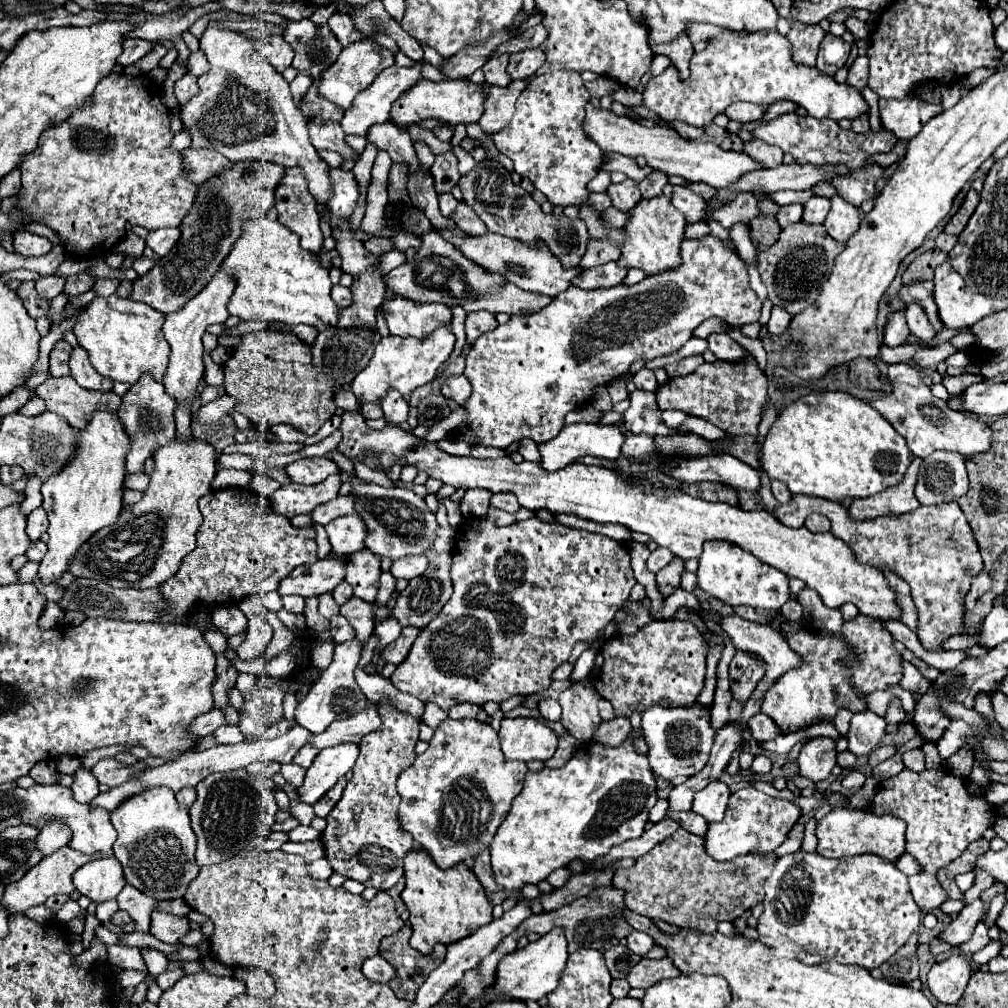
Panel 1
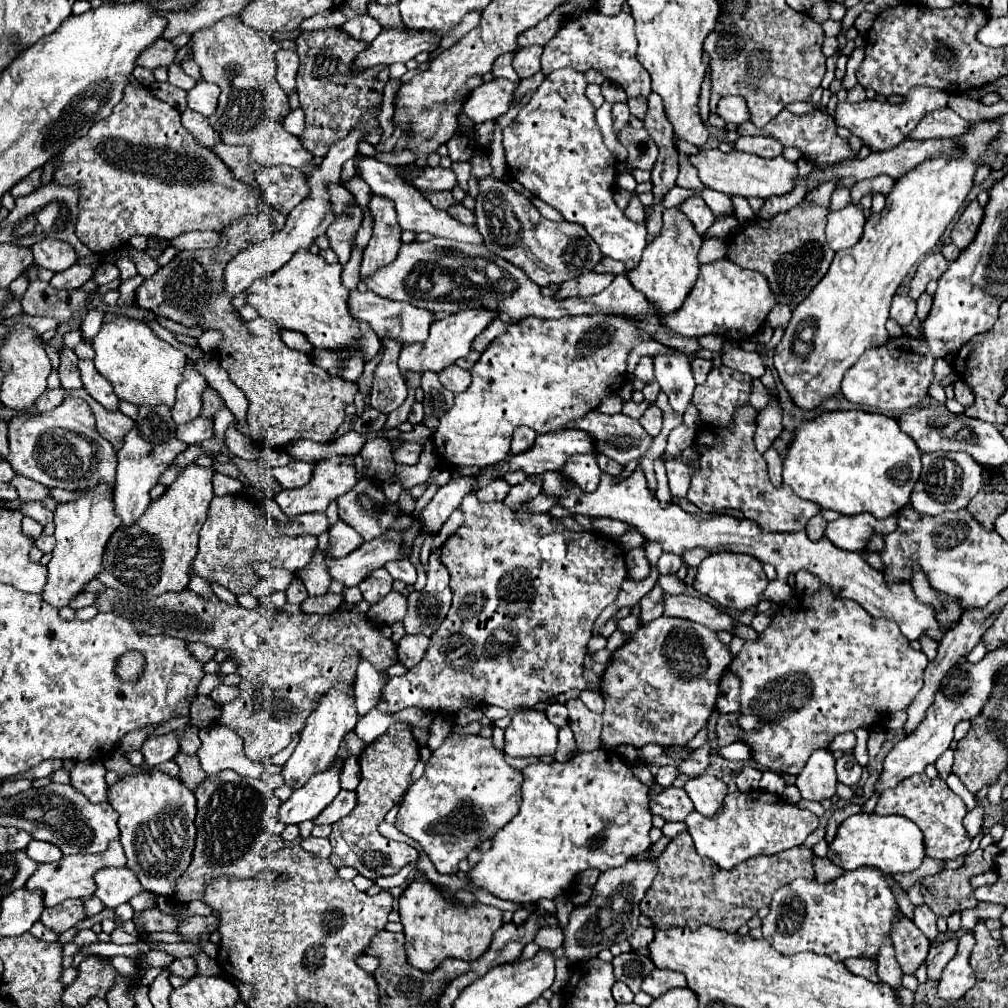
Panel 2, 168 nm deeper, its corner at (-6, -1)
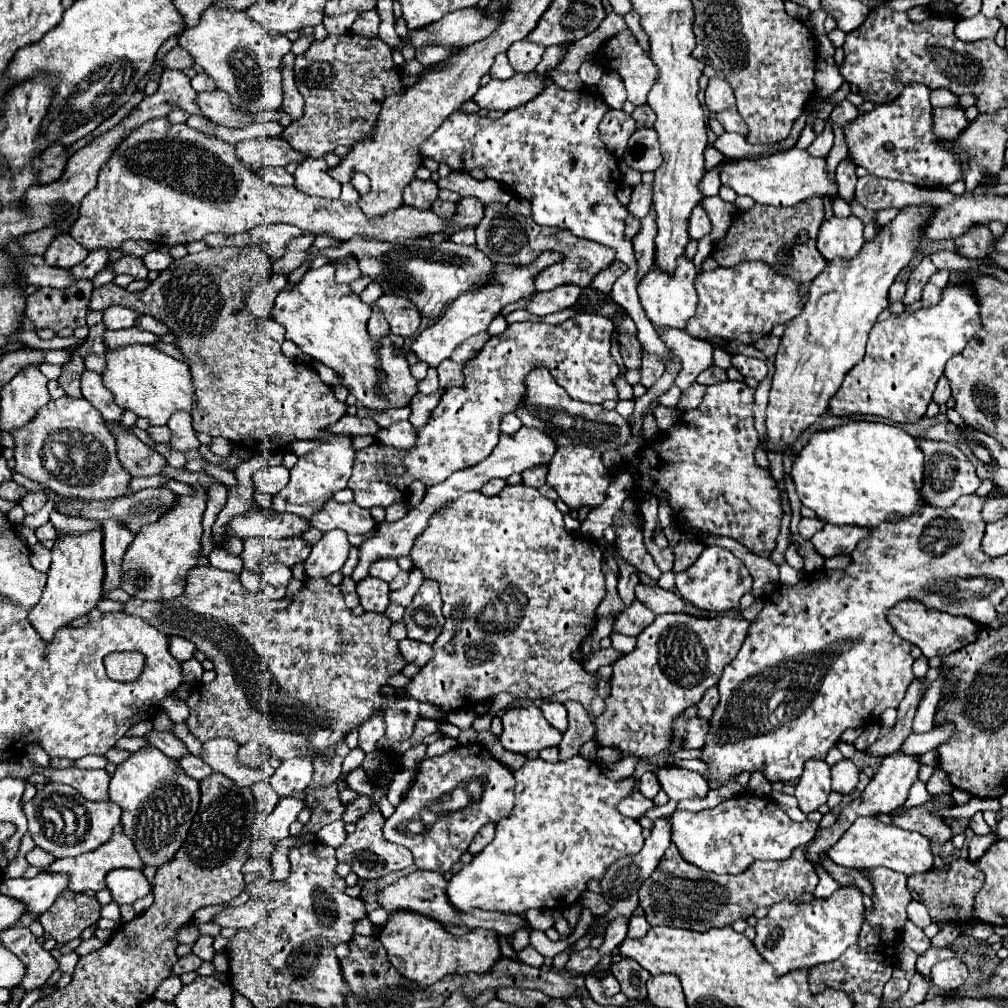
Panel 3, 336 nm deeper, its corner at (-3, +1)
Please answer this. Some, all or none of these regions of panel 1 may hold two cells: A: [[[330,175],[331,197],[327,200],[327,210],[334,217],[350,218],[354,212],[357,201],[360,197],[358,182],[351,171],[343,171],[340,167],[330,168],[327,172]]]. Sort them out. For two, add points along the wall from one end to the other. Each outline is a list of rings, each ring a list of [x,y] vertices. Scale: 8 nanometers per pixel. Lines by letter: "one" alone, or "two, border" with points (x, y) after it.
A: one

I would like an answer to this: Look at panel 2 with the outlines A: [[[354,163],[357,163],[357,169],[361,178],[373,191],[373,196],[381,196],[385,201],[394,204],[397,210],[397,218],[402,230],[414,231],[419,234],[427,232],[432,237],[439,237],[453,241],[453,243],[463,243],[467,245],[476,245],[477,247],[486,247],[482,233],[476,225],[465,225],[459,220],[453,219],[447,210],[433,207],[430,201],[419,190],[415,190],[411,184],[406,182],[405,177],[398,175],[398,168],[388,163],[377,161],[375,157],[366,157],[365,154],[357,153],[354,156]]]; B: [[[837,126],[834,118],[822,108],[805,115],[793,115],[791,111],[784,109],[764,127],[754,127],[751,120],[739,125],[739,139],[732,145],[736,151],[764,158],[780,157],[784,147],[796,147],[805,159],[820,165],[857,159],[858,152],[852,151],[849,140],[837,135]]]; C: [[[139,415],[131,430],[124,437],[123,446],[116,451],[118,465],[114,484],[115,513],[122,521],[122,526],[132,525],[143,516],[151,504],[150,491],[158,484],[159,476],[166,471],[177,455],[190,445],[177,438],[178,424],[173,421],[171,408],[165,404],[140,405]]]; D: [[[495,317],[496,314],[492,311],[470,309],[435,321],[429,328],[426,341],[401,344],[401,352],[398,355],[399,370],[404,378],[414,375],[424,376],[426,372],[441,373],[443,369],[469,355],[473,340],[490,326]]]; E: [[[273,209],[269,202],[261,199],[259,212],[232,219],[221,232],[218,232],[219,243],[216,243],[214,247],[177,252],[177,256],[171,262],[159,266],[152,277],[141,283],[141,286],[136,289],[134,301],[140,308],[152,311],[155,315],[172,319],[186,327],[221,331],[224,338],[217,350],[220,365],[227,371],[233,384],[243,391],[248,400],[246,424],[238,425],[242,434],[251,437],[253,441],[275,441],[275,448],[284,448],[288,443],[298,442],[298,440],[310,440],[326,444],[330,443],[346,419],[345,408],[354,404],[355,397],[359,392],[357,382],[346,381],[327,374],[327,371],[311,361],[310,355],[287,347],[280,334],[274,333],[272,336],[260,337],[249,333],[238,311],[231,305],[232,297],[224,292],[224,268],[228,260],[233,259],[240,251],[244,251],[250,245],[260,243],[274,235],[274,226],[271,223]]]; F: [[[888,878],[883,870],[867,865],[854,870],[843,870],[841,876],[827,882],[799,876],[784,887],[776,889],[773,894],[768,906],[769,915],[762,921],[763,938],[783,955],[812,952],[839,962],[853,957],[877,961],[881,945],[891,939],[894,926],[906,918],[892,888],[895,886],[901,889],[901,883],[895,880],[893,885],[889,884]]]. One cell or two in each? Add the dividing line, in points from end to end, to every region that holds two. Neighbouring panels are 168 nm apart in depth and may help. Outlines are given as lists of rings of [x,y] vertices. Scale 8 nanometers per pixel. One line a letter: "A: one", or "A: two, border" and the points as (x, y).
A: one
B: two, border (740, 136), (770, 136), (783, 148)
C: one
D: one
E: one
F: one

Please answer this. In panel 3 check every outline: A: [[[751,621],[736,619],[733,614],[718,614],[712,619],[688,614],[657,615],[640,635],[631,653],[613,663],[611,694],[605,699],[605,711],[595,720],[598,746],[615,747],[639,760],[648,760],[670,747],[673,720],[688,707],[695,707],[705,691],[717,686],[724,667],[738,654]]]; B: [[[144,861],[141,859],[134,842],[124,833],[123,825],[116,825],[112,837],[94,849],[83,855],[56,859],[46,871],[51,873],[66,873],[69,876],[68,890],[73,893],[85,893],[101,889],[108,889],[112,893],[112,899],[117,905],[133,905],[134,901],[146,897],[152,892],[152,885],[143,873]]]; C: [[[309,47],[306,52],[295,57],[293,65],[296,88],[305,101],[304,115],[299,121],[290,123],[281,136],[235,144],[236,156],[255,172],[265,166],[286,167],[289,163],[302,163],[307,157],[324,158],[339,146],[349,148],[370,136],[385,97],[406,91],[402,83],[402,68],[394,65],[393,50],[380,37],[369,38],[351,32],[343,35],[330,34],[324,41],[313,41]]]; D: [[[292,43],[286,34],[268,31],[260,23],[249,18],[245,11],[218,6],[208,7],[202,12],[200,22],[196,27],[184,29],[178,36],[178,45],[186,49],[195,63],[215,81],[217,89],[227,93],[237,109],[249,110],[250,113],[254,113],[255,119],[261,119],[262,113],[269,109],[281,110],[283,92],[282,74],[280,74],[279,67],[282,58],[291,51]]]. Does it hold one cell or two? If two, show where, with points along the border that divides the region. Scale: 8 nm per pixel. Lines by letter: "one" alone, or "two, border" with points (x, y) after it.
A: one
B: two, border (141, 870), (130, 867), (114, 868), (104, 878), (107, 888)
C: two, border (280, 137), (293, 148), (306, 157)
D: one

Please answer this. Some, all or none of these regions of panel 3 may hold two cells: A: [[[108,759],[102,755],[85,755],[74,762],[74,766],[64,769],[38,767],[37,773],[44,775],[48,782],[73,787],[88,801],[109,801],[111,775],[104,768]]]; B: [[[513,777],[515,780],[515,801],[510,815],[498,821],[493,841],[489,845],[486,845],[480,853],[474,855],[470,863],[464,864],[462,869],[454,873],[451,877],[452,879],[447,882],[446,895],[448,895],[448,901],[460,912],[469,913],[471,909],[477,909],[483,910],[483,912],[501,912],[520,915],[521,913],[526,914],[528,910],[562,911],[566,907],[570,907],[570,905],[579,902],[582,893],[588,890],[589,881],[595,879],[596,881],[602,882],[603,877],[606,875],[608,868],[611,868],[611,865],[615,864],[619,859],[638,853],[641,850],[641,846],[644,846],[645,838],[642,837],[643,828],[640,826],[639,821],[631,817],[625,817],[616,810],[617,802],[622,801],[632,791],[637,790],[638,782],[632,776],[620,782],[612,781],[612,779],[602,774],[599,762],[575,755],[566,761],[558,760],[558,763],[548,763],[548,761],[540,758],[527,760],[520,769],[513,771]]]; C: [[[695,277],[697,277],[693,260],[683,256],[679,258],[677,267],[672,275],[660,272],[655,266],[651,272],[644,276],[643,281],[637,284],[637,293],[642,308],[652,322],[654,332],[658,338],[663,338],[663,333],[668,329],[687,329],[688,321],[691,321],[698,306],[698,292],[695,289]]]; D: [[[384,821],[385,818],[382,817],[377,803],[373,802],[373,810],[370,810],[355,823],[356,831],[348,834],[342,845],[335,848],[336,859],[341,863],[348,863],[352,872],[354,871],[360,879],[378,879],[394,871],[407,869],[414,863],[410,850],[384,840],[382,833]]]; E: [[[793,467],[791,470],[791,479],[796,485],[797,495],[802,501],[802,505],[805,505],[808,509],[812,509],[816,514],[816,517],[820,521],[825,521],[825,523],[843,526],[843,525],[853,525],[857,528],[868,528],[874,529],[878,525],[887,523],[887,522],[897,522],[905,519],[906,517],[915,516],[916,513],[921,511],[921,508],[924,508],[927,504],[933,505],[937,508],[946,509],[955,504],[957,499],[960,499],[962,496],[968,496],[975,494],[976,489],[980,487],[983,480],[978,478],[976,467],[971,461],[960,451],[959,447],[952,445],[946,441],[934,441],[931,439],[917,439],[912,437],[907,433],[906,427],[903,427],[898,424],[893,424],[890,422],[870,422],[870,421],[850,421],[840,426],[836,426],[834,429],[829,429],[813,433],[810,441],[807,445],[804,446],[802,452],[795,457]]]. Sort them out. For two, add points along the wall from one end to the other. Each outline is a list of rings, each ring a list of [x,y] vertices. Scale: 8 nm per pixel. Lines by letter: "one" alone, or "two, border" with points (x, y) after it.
A: two, border (74, 766), (89, 768), (103, 769)
B: one
C: one
D: one
E: two, border (918, 439), (919, 449), (924, 458), (923, 484), (920, 492), (927, 503)

